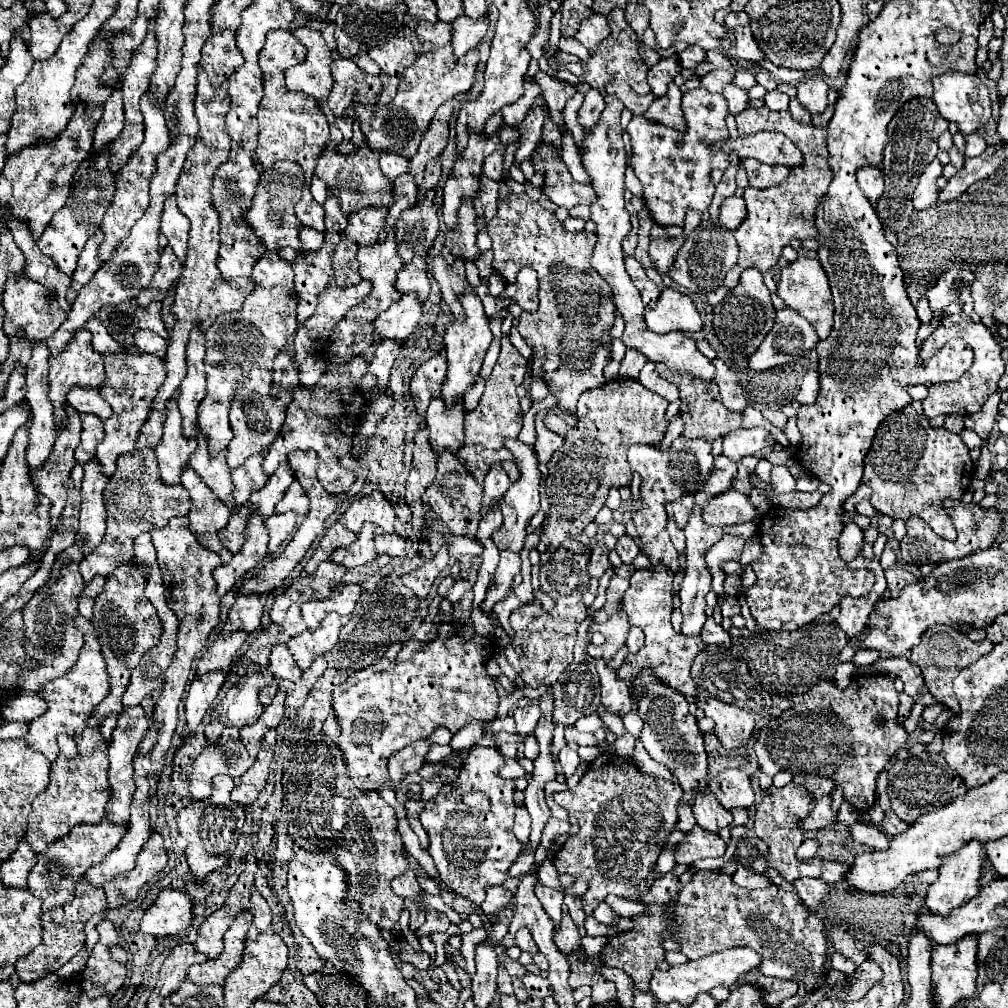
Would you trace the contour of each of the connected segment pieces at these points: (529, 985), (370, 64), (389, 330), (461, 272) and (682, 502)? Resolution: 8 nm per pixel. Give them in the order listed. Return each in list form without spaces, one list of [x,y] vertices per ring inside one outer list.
[[[526,973],[524,979],[522,979],[526,991],[532,995],[532,997],[538,997],[538,999],[546,999],[546,997],[552,997],[554,991],[550,987],[550,983],[544,979],[544,977],[538,977],[538,975],[532,975],[532,973]]]
[[[364,53],[364,55],[358,55],[358,59],[356,59],[356,65],[362,69],[362,71],[366,71],[366,73],[370,73],[370,75],[378,75],[380,73],[380,67],[370,59],[370,55],[368,53]]]
[[[416,293],[402,295],[402,299],[390,305],[376,321],[374,329],[382,339],[404,341],[416,329],[422,317],[422,301]]]
[[[436,257],[434,259],[434,265],[432,265],[432,275],[434,279],[438,281],[440,289],[442,289],[442,297],[444,297],[444,303],[450,307],[452,315],[460,321],[464,319],[464,309],[460,305],[460,297],[464,295],[464,289],[466,289],[466,269],[464,269],[464,261],[462,259],[456,259],[454,265],[448,265],[442,257]]]
[[[684,495],[684,499],[678,499],[676,503],[668,505],[668,515],[676,521],[680,529],[684,529],[692,513],[692,507],[694,507],[694,495]]]

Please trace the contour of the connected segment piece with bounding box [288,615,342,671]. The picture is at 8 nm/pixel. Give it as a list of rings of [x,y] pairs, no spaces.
[[[326,615],[326,619],[320,623],[316,631],[304,631],[302,635],[292,637],[288,641],[288,649],[300,671],[308,671],[308,663],[312,663],[316,655],[324,655],[328,647],[336,647],[340,627],[342,627],[340,615]]]

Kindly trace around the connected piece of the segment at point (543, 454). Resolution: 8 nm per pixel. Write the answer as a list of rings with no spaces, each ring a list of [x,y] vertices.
[[[536,415],[536,431],[538,431],[538,437],[536,437],[536,457],[540,463],[548,463],[552,453],[564,443],[564,439],[552,431],[546,429],[544,425],[544,415]]]

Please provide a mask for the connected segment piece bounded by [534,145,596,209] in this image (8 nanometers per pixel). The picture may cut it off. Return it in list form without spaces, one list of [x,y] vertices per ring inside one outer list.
[[[540,145],[534,151],[534,169],[546,173],[546,183],[542,185],[542,191],[558,207],[564,209],[572,209],[576,205],[592,205],[596,201],[596,193],[592,191],[592,185],[576,183],[566,163],[554,155],[556,155],[554,147],[548,145]]]

